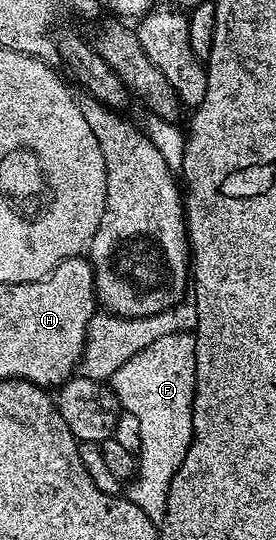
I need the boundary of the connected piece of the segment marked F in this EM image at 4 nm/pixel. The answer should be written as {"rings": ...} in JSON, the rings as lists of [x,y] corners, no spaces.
{"rings":[[[177,333],[158,337],[154,345],[142,349],[122,369],[112,374],[110,386],[120,398],[121,408],[127,409],[138,417],[138,425],[142,433],[140,450],[138,452],[138,474],[129,482],[126,498],[138,505],[153,521],[163,520],[168,508],[168,490],[174,473],[182,465],[188,455],[194,433],[194,397],[196,396],[196,336],[192,333]]]}

